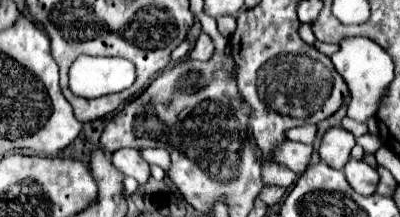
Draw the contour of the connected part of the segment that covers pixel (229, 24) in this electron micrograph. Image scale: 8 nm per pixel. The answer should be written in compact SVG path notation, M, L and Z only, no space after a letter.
M220 16L220 20L216 20L216 22L218 22L218 32L226 38L236 30L236 18L232 18L232 16Z

